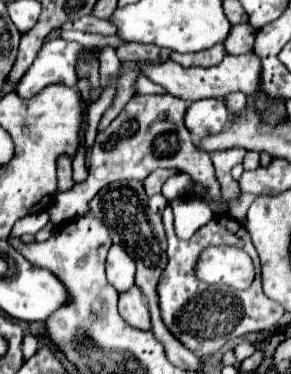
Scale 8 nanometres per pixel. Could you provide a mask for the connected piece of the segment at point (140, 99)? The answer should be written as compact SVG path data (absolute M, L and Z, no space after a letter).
M149 94L149 96L133 96L121 114L97 134L95 144L89 150L89 178L81 184L75 184L67 192L55 194L49 206L49 220L55 226L65 222L83 218L89 214L91 198L105 186L117 180L145 180L157 168L179 168L189 174L195 182L203 182L207 190L219 194L215 190L215 172L211 166L209 154L195 150L189 130L185 128L183 116L187 110L187 102L173 98L169 94Z

